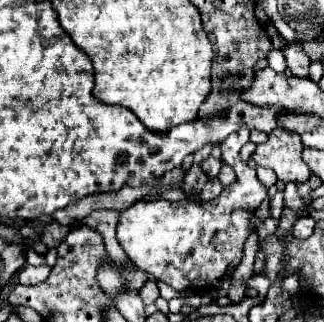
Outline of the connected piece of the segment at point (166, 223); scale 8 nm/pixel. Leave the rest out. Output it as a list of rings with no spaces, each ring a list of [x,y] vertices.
[[[242,125],[222,141],[222,161],[236,169],[238,181],[210,203],[198,205],[192,201],[150,199],[138,201],[120,213],[116,237],[128,259],[138,265],[138,269],[168,283],[176,291],[202,293],[222,279],[228,265],[236,267],[240,263],[244,241],[254,229],[248,217],[266,197],[266,187],[256,179],[256,171],[244,165],[238,155],[242,145],[248,143],[248,135],[248,125]]]

